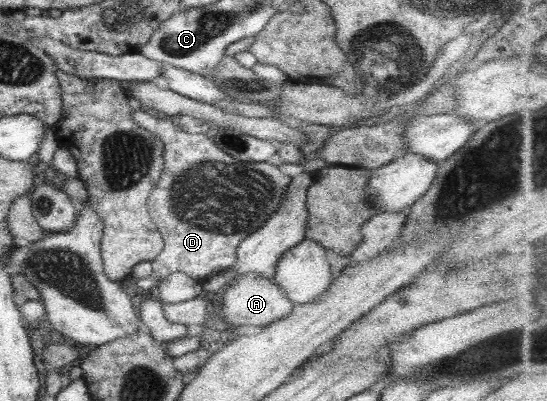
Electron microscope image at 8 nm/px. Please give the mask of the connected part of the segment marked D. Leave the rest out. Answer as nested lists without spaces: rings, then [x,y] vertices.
[[[146,110],[132,111],[132,120],[158,137],[162,143],[162,172],[155,188],[146,198],[150,220],[163,240],[162,250],[151,261],[151,277],[161,280],[168,274],[184,272],[188,278],[198,280],[229,268],[236,261],[236,249],[240,240],[256,232],[256,228],[260,228],[264,220],[272,216],[272,212],[276,212],[290,177],[280,173],[276,166],[266,162],[241,161],[232,158],[228,153],[222,152],[209,135],[184,132],[169,119],[161,116],[152,117],[146,113]]]

